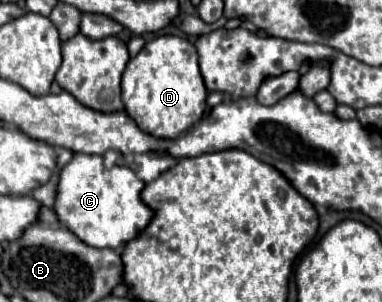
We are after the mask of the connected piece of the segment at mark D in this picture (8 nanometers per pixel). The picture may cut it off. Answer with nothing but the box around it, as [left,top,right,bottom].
[122,35,206,139]

